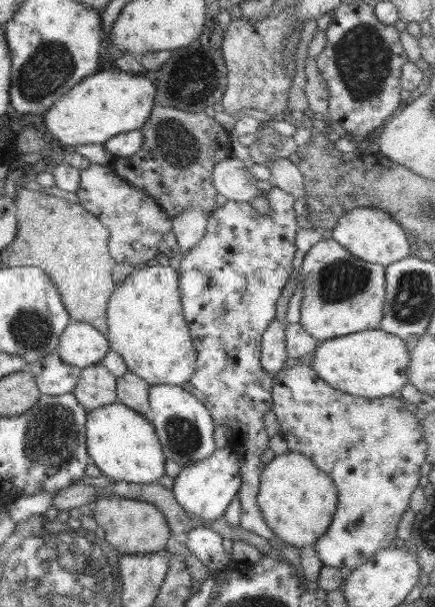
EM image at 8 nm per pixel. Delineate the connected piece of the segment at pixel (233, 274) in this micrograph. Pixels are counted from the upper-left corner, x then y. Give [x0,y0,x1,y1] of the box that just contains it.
[177,186,299,545]

